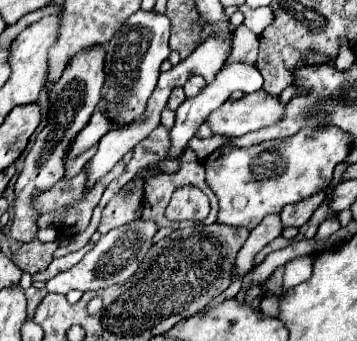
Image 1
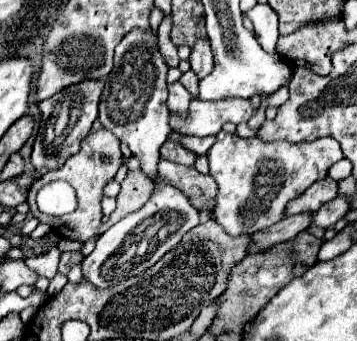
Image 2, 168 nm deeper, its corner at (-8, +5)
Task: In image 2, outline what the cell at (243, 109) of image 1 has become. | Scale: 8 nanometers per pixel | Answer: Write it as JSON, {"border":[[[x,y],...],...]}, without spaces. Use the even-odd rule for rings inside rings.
{"border":[[[192,99],[188,119],[180,119],[178,115],[170,115],[172,131],[184,135],[216,135],[224,123],[248,123],[256,113],[250,99],[224,99],[224,101],[200,101]]]}

